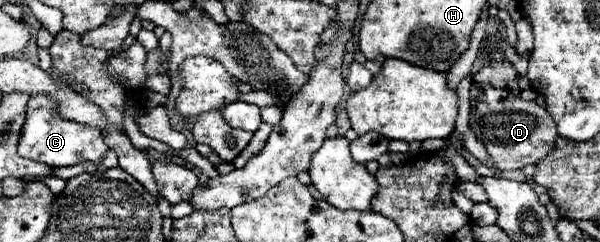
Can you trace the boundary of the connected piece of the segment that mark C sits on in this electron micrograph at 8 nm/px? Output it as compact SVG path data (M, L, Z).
M30 97L28 111L26 111L26 123L20 133L18 153L26 159L46 163L50 167L68 167L76 163L100 163L110 147L104 141L106 133L100 129L90 129L88 125L78 125L76 121L62 121L58 113L54 113L54 105L46 101L46 97Z

